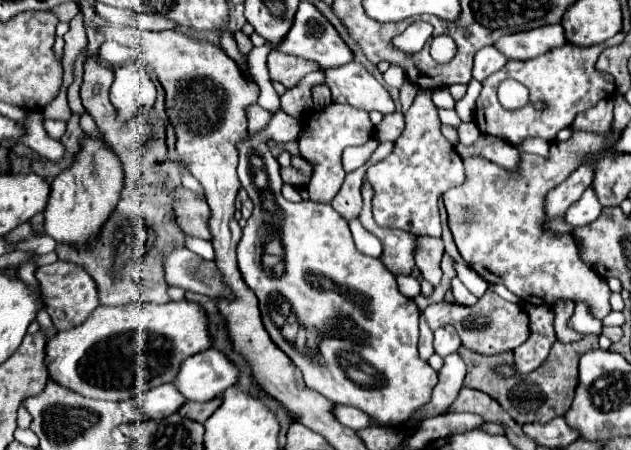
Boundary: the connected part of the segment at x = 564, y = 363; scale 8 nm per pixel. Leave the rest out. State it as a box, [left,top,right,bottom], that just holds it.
[458,336,598,424]

